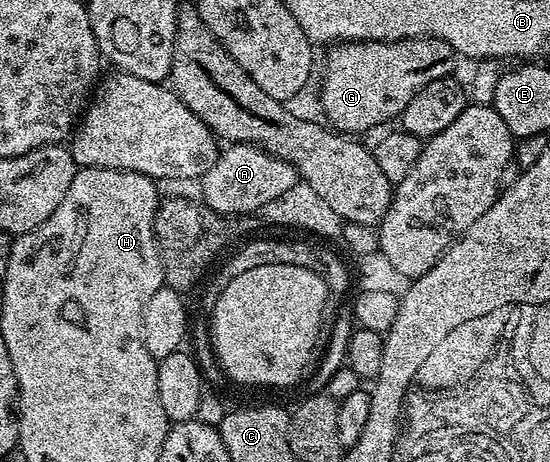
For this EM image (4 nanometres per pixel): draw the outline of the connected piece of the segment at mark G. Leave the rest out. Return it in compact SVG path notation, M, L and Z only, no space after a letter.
M415 36L409 40L345 40L333 43L327 52L328 65L320 84L320 104L324 107L323 119L341 134L360 134L356 132L368 132L387 120L395 121L426 82L453 75L458 63L456 52L450 45L433 36Z

